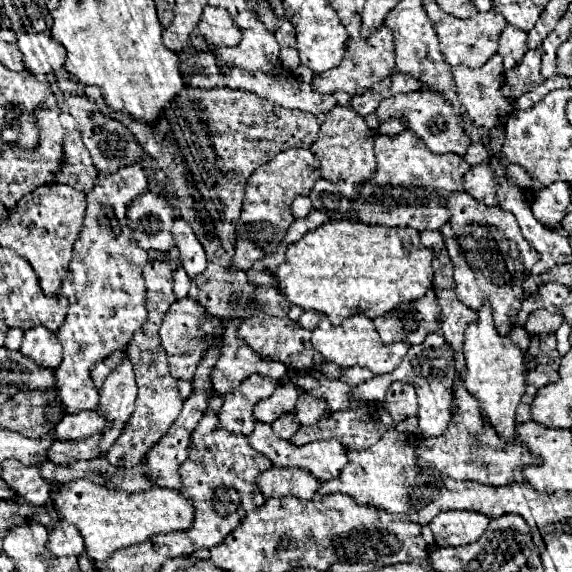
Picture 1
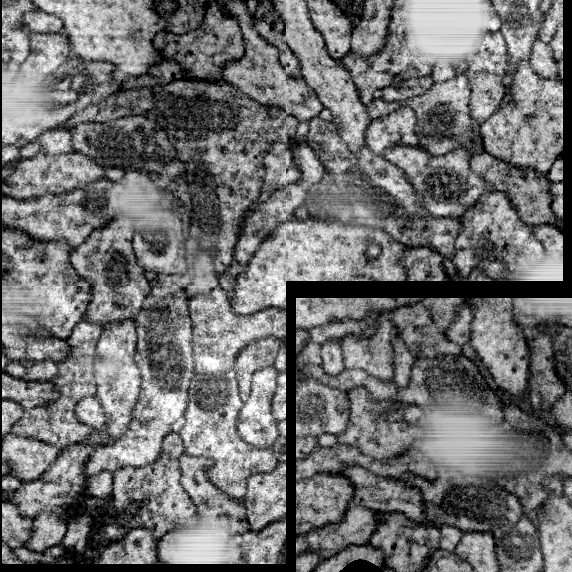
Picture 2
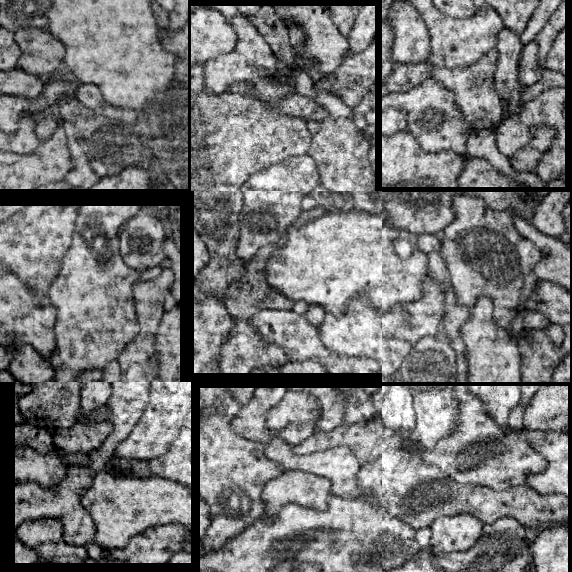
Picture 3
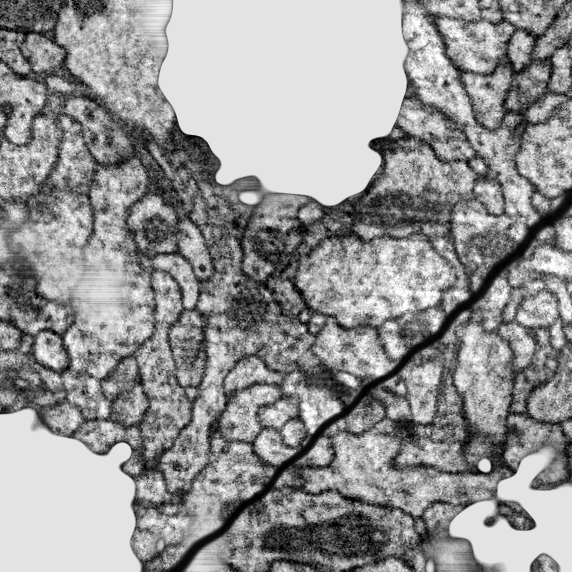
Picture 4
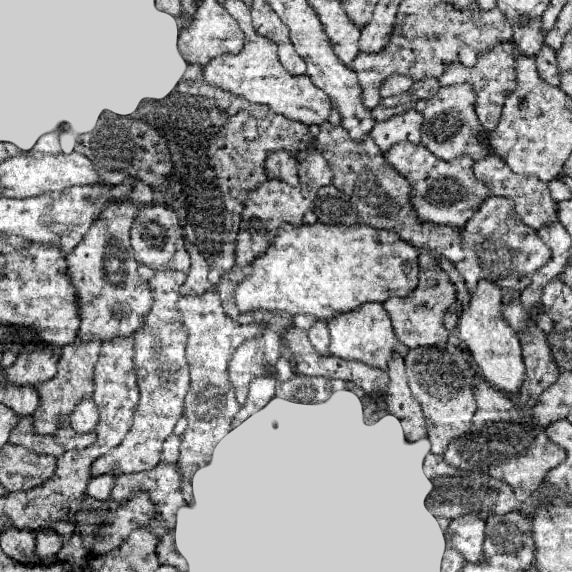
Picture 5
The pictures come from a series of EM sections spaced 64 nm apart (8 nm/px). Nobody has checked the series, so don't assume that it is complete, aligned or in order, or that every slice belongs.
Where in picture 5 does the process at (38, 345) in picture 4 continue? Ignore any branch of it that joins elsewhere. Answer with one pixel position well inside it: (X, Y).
(32, 369)

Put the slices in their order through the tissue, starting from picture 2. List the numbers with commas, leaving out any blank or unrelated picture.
2, 5, 3, 1, 4

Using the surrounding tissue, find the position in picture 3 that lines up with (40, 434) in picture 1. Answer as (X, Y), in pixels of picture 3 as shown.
(54, 424)

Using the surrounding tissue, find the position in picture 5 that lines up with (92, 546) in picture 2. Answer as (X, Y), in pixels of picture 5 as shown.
(90, 554)

